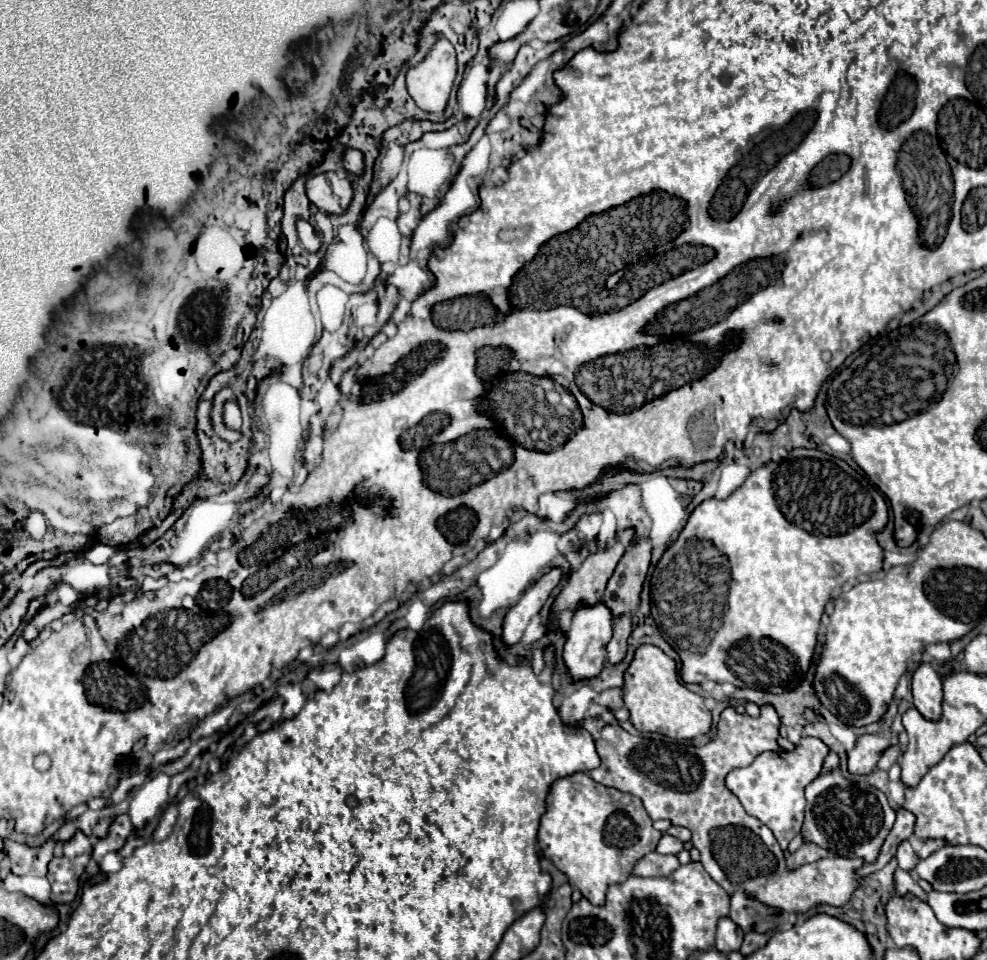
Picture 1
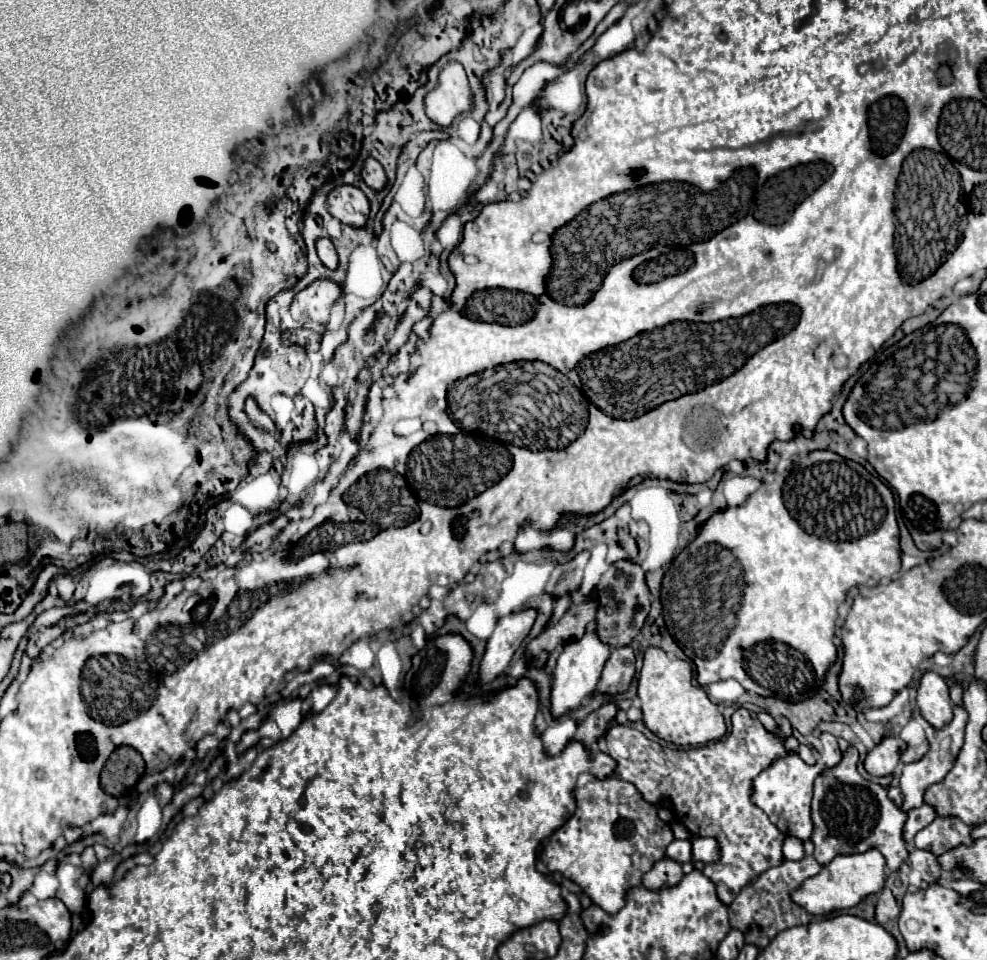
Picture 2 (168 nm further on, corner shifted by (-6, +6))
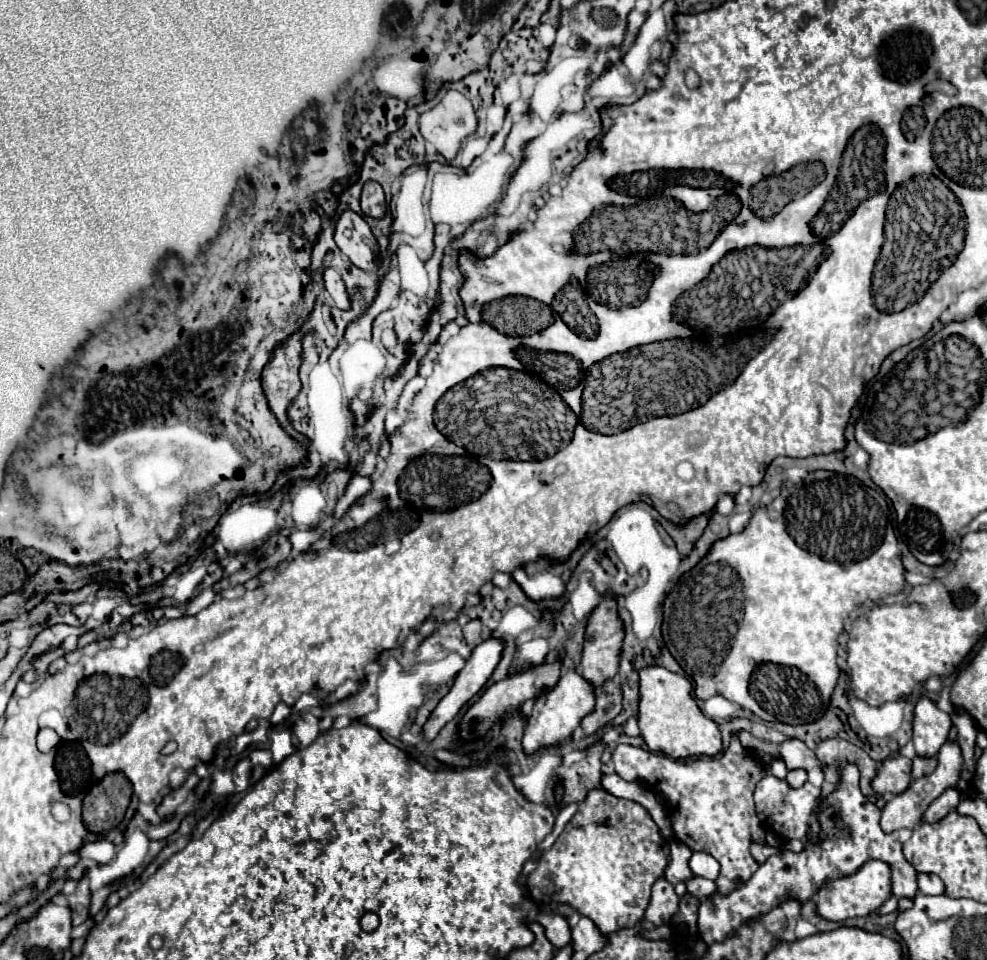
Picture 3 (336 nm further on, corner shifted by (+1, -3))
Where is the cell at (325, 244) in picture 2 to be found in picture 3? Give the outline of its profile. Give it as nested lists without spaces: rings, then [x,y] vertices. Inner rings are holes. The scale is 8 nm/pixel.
[[[327,268],[323,272],[323,278],[325,278],[325,288],[327,292],[331,294],[331,298],[335,300],[335,304],[341,308],[341,310],[349,310],[351,308],[351,298],[349,298],[349,292],[345,288],[345,282],[343,278],[339,276],[337,270],[333,268]]]

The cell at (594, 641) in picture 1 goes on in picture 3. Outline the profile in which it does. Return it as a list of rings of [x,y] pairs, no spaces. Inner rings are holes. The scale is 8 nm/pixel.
[[[567,670],[565,674],[561,674],[555,688],[543,692],[543,698],[539,698],[537,704],[533,706],[533,712],[527,720],[523,734],[523,752],[533,754],[541,748],[561,746],[575,732],[581,720],[587,714],[591,714],[593,708],[595,708],[595,698],[591,698],[591,690],[587,690],[587,682],[583,682],[583,678],[579,678],[575,670]]]

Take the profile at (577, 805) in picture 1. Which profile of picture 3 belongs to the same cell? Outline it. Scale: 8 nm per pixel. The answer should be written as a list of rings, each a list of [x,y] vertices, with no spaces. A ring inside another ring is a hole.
[[[591,790],[579,804],[577,814],[571,818],[563,834],[555,840],[549,852],[541,856],[537,868],[527,876],[527,896],[537,906],[569,904],[581,916],[587,916],[603,934],[613,934],[623,928],[633,928],[641,922],[645,908],[651,900],[651,886],[663,878],[669,864],[669,844],[663,840],[657,824],[649,812],[637,802],[617,798],[607,790]]]

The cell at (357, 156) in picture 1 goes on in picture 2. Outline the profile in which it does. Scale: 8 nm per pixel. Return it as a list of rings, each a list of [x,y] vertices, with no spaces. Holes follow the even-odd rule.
[[[368,157],[368,159],[364,161],[362,179],[364,179],[364,183],[366,183],[368,187],[372,187],[374,191],[380,191],[380,189],[386,185],[386,173],[384,173],[382,165],[380,165],[376,159],[372,159],[372,157]]]

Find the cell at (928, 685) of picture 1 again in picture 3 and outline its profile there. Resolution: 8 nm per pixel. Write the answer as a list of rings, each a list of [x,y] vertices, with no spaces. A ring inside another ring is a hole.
[[[921,698],[915,706],[913,720],[913,746],[919,758],[937,756],[939,748],[947,742],[951,730],[949,714],[941,712],[929,698]]]

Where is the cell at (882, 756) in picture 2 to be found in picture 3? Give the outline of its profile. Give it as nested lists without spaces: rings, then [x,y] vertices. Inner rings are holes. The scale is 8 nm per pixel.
[[[897,754],[897,758],[889,758],[881,764],[879,774],[875,776],[873,790],[881,796],[885,794],[901,794],[911,784],[911,760]]]

